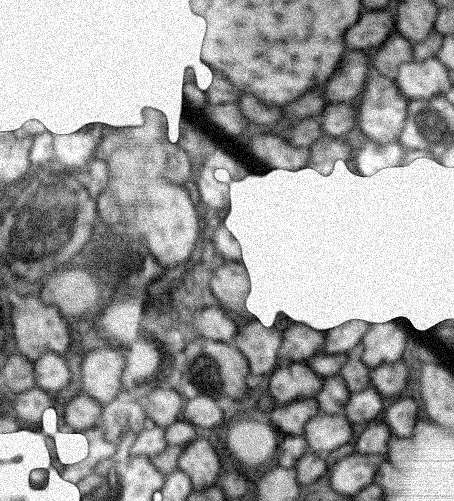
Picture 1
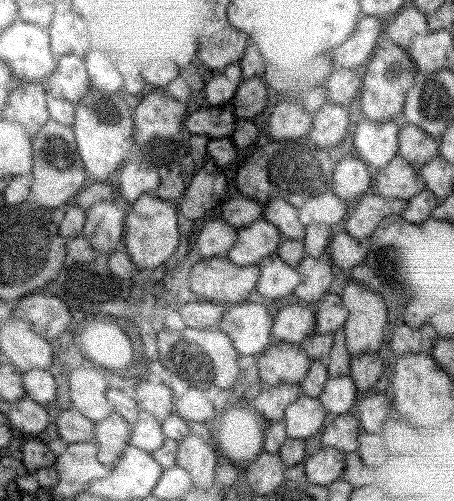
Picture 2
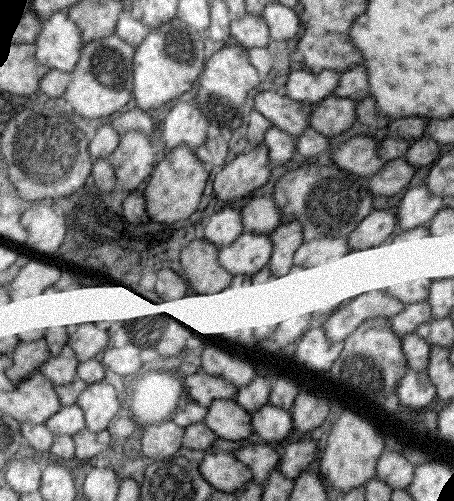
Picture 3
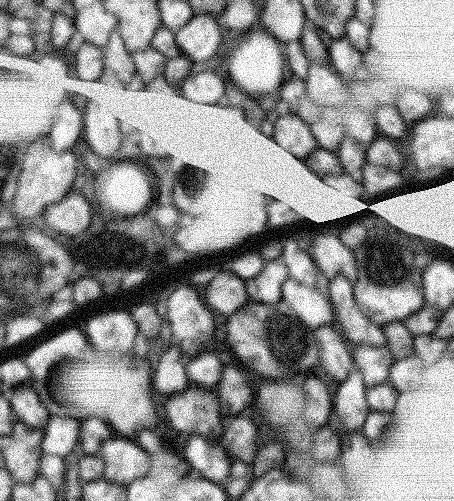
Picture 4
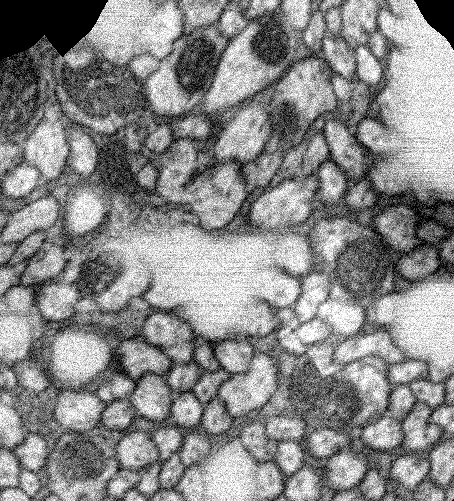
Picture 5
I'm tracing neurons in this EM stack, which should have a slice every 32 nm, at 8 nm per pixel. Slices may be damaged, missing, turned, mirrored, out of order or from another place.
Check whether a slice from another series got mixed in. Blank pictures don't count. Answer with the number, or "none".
none

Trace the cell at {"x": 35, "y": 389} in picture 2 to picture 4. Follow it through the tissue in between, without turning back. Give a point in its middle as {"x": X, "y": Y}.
{"x": 65, "y": 126}

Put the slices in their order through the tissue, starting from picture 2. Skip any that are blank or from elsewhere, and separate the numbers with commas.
2, 3, 5, 1, 4

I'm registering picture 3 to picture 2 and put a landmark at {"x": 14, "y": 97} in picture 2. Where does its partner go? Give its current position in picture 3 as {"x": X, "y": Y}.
{"x": 88, "y": 2}

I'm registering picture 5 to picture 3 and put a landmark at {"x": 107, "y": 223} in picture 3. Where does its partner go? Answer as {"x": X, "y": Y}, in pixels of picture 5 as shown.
{"x": 124, "y": 178}

